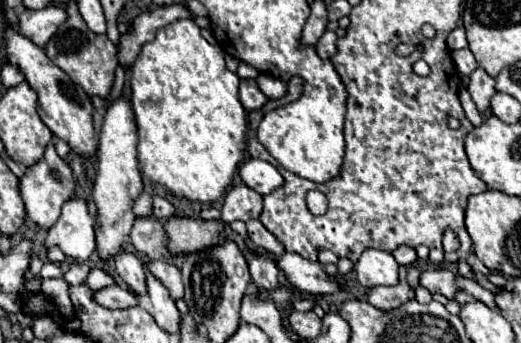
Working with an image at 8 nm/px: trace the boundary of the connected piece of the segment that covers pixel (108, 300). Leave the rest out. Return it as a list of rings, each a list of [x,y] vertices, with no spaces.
[[[109,285],[101,291],[97,291],[95,299],[97,299],[97,303],[101,303],[103,307],[109,307],[109,309],[125,309],[125,307],[139,305],[139,297],[131,289],[125,289],[119,285]]]

